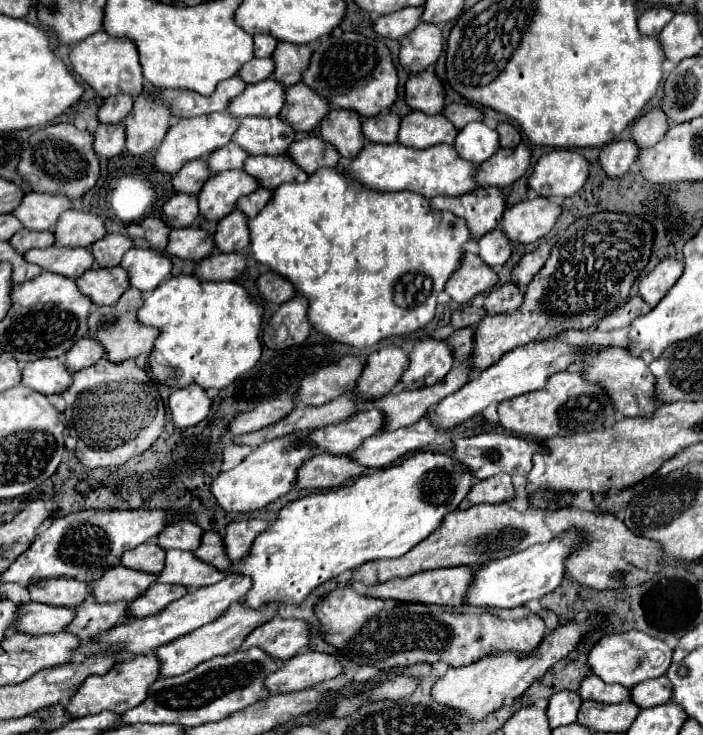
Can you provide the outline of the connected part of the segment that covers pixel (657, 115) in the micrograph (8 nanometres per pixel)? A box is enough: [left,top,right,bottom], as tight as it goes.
[630,108,668,148]

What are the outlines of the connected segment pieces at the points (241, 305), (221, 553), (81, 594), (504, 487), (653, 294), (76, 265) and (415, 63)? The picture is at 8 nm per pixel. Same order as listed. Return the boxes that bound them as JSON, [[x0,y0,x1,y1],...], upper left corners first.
[[138,276,264,390],[196,532,230,570],[28,578,92,606],[460,474,516,510],[638,258,684,308],[24,246,94,280],[398,24,442,74]]

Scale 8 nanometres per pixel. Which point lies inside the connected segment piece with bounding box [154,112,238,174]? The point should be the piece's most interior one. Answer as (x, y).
(189, 139)

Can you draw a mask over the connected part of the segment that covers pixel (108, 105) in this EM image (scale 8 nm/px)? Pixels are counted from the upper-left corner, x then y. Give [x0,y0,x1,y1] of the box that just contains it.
[98,94,132,124]

